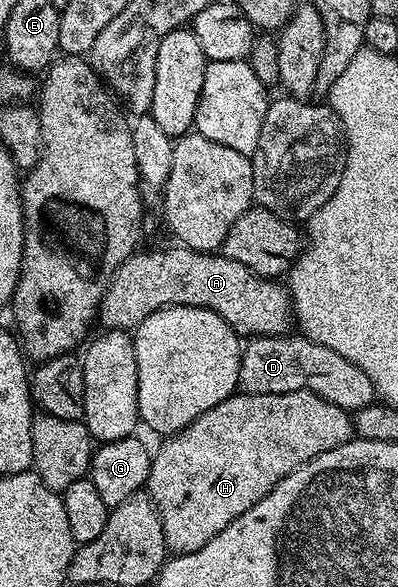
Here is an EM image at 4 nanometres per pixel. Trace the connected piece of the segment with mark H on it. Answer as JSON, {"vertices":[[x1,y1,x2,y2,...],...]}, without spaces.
{"vertices":[[309,391,277,395,234,393,226,401,214,405,214,409,206,409,206,413,186,429,167,436,161,442,164,444,155,448,152,457,146,490,162,517,162,533,169,552,185,555,202,549,202,545,218,537,230,521,258,505,278,481,290,477,294,469,306,465,314,457,338,449,338,445,348,442,353,435,352,415]]}

